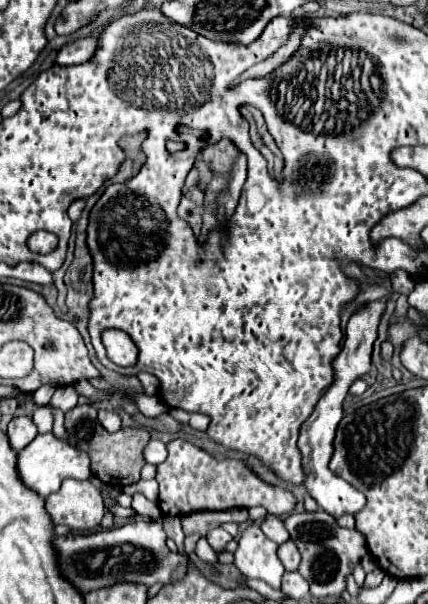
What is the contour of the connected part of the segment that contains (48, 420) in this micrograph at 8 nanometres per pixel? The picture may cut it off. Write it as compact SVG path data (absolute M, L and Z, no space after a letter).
M39 408L39 410L33 414L33 422L35 422L35 426L37 426L39 432L51 432L51 424L53 424L51 410Z

